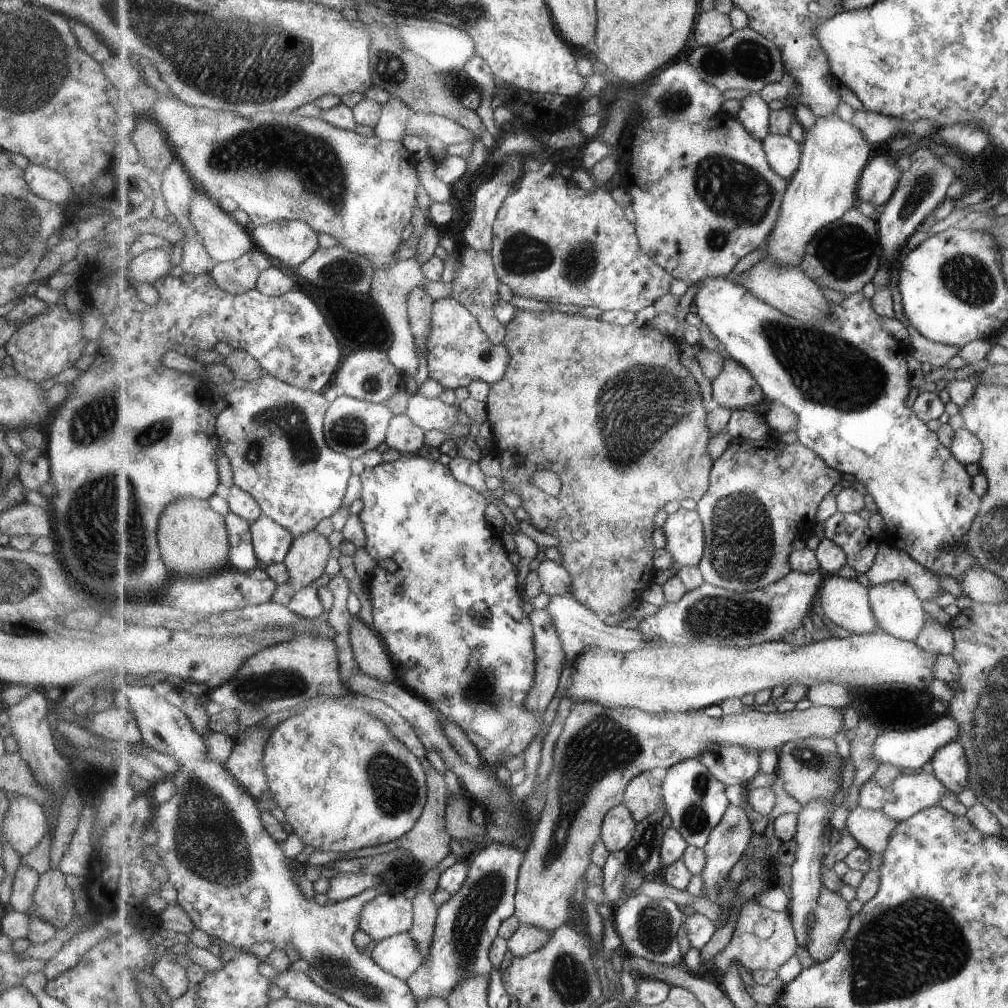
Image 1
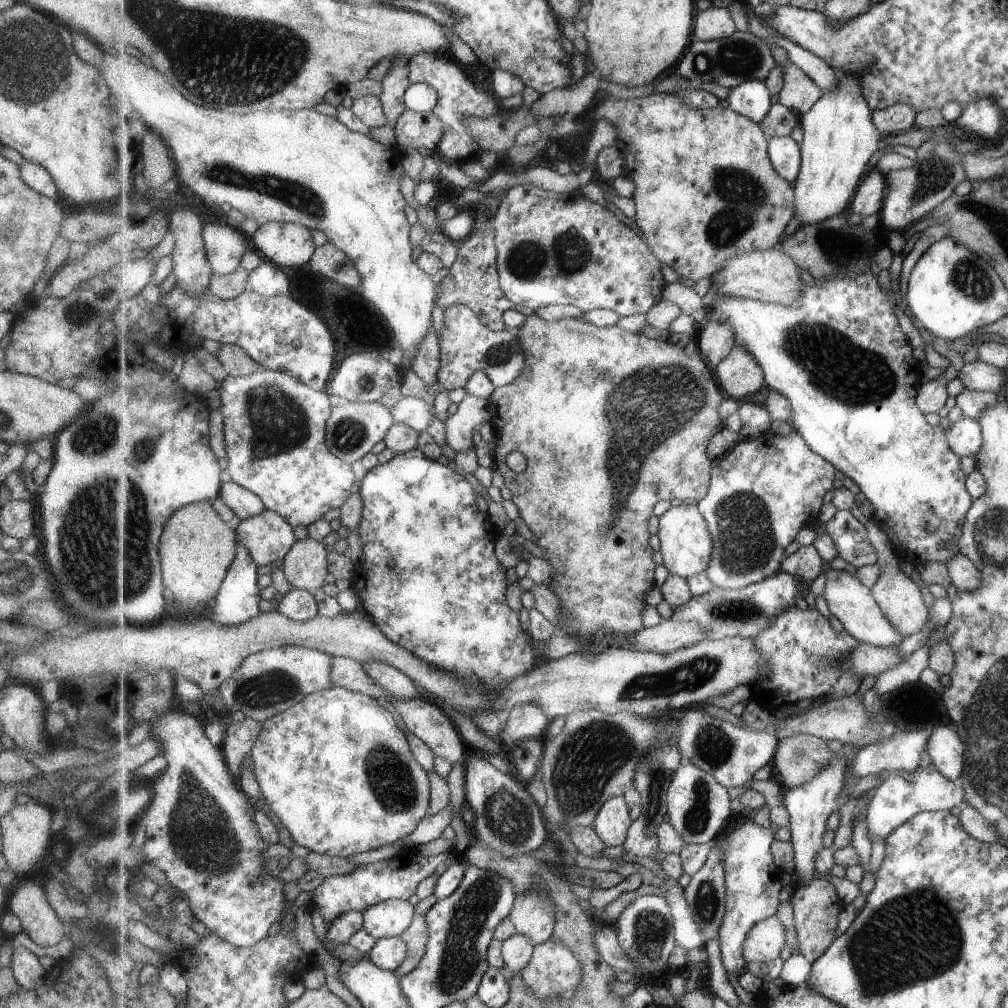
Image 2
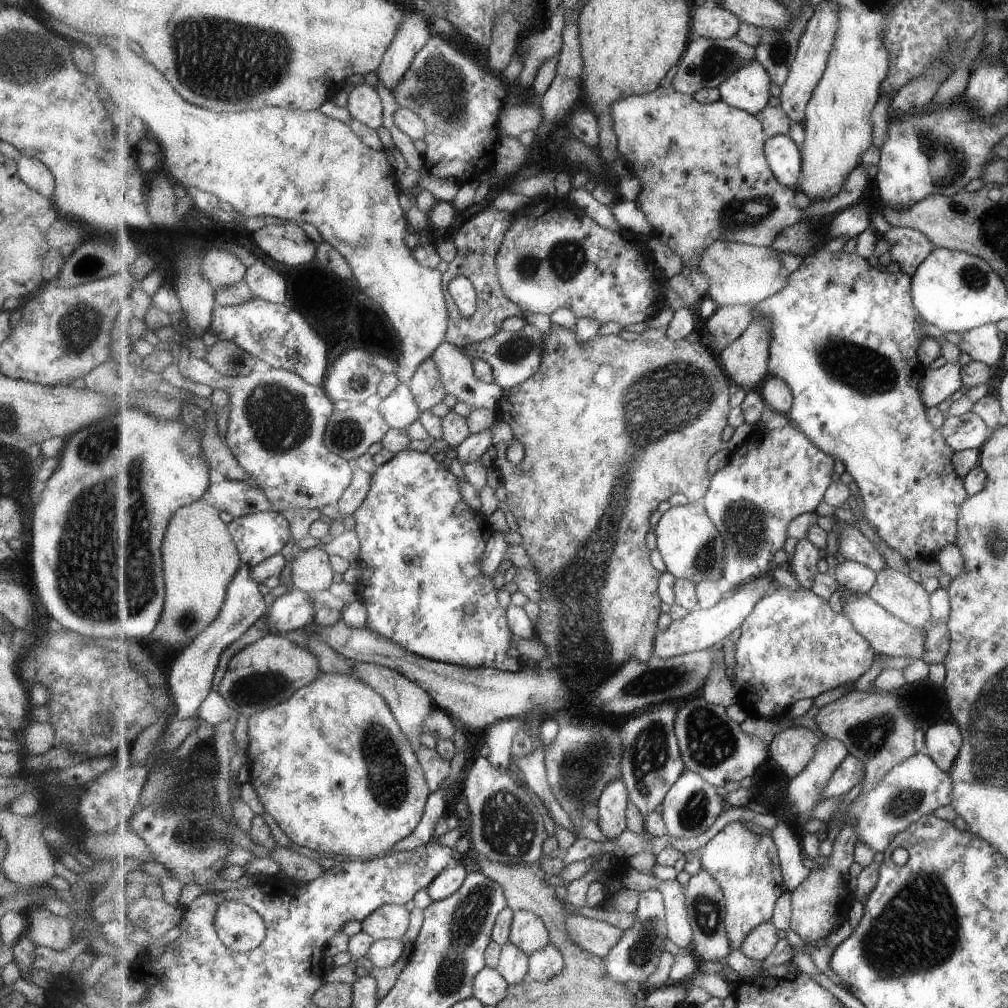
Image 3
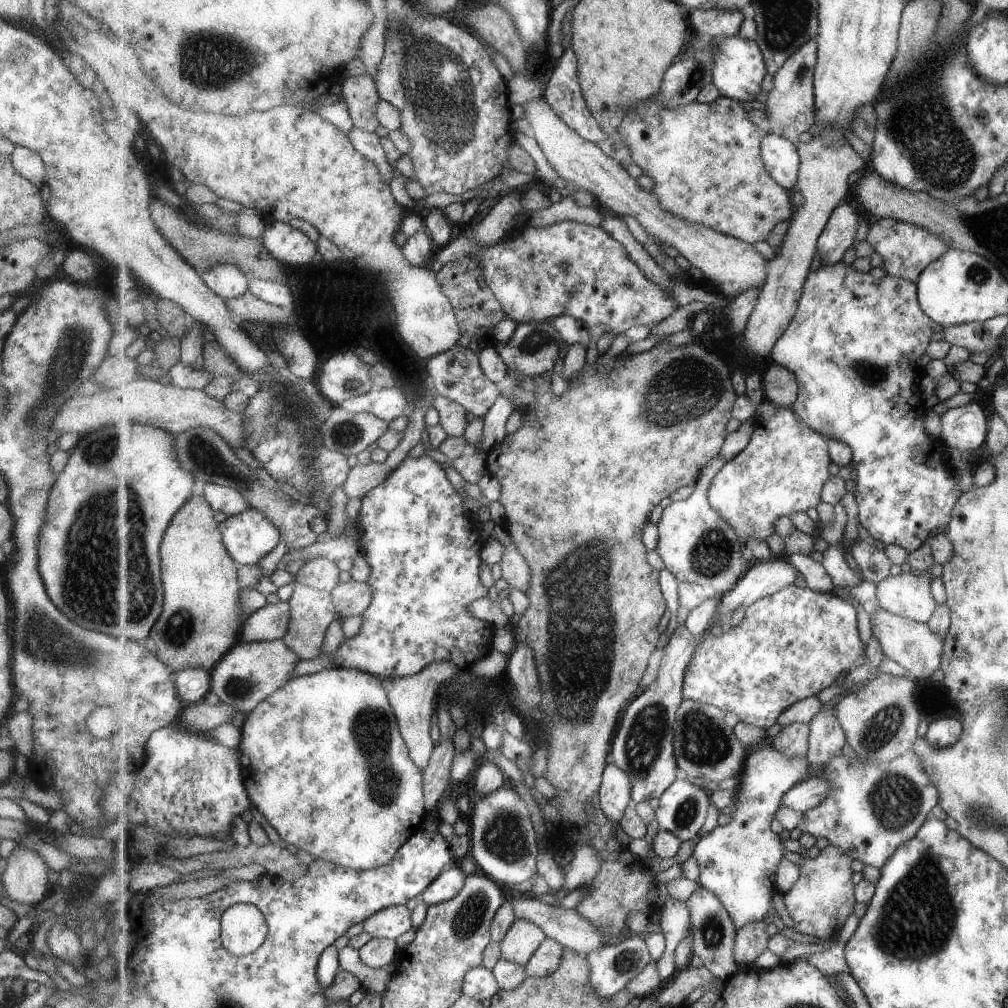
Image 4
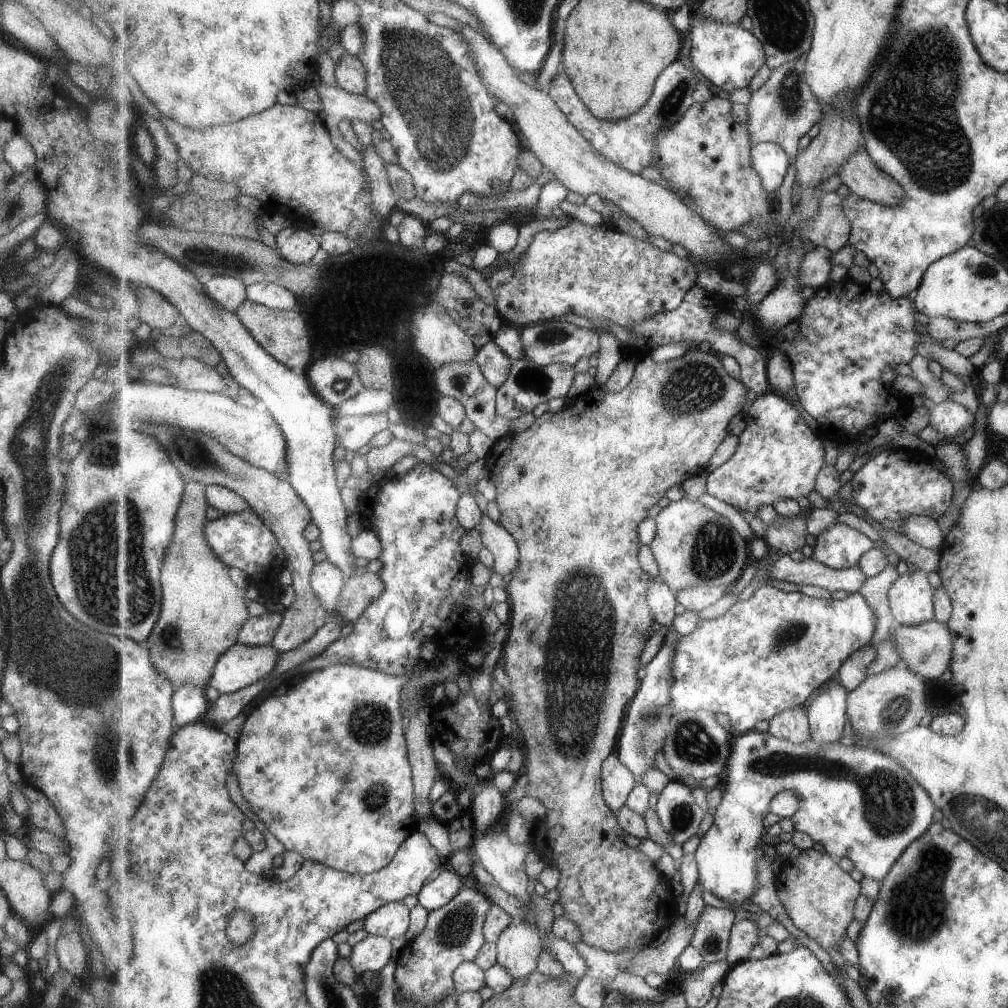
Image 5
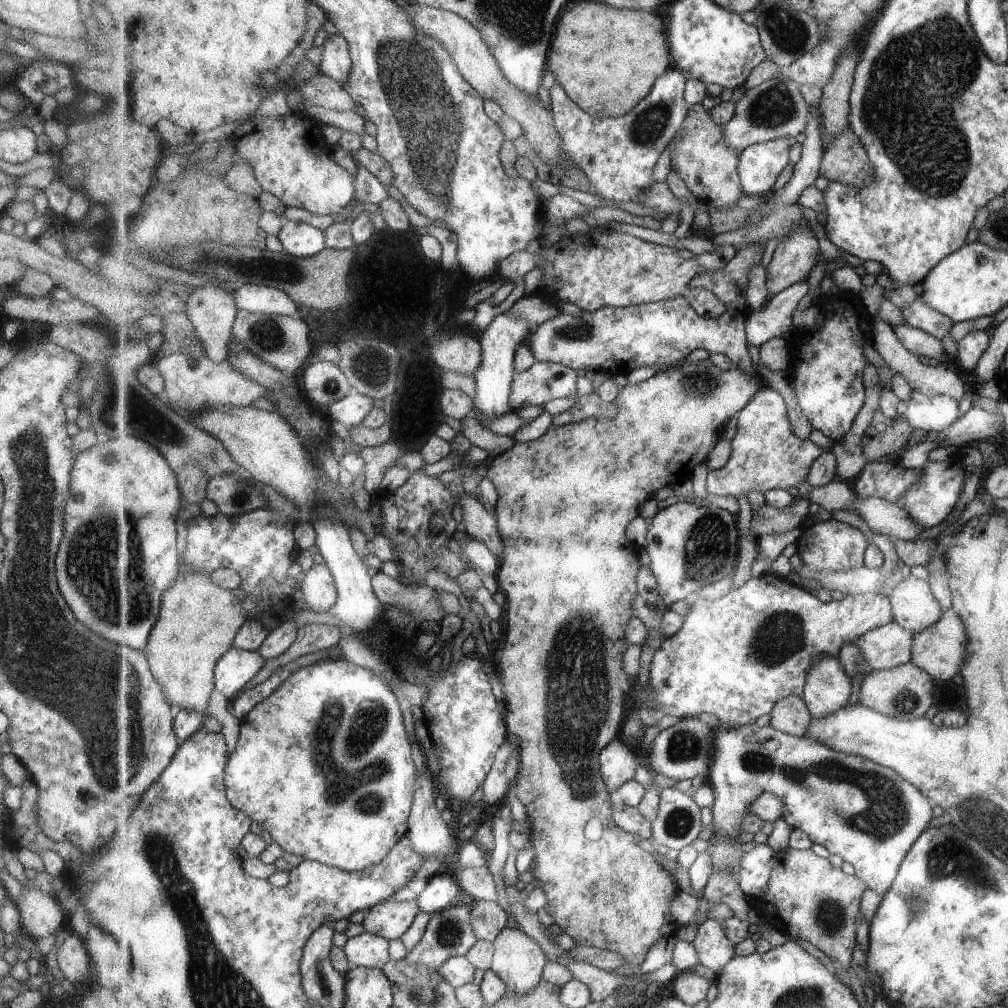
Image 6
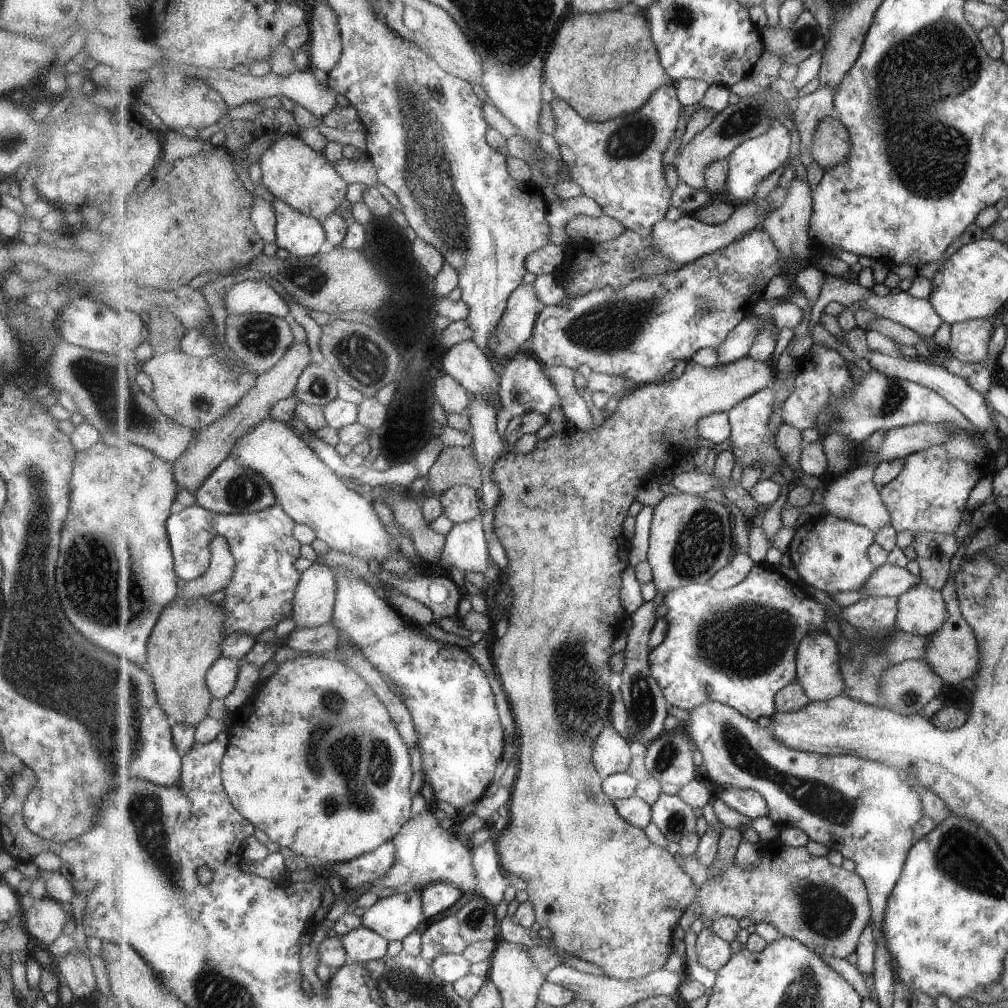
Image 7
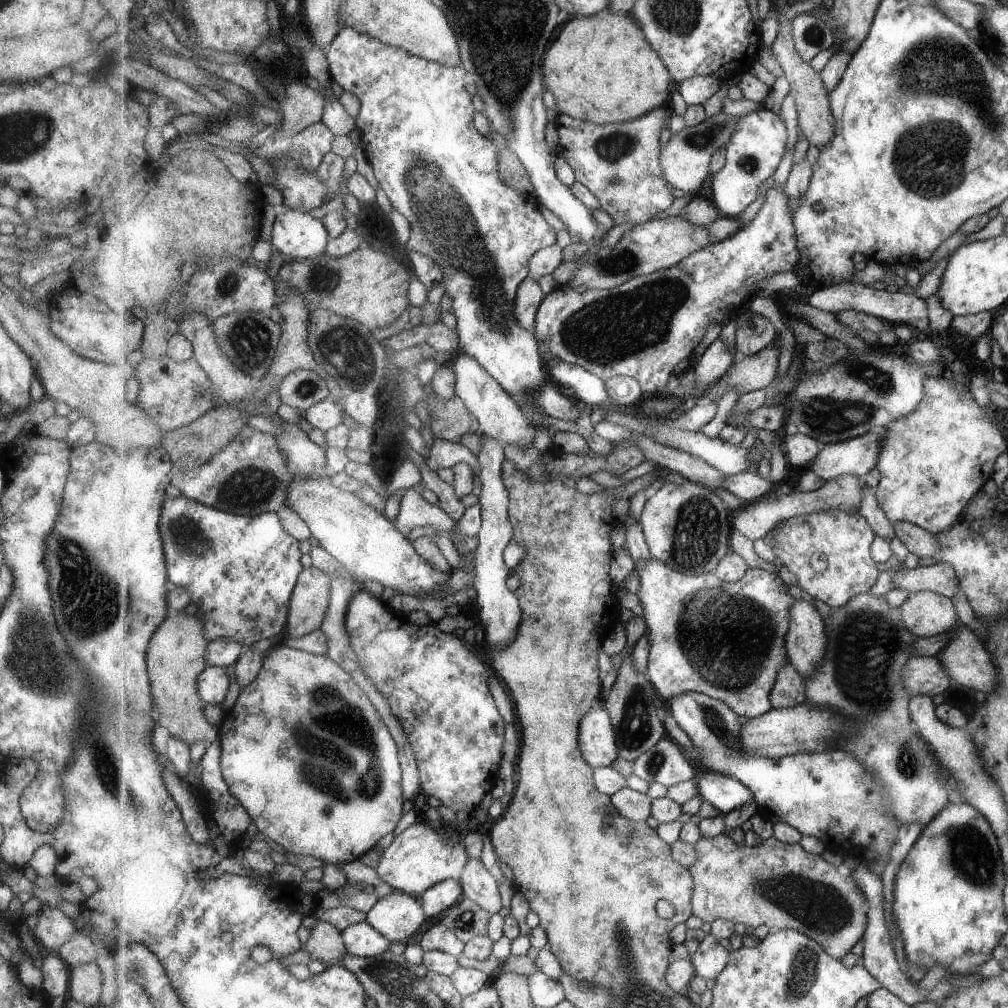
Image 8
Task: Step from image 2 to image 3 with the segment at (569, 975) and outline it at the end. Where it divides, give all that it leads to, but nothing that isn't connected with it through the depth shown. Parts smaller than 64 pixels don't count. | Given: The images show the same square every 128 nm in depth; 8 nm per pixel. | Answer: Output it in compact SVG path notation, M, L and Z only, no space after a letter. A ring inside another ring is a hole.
M551 943L530 956L528 978L548 982L558 976L565 969L565 966L566 963L561 950L557 944Z

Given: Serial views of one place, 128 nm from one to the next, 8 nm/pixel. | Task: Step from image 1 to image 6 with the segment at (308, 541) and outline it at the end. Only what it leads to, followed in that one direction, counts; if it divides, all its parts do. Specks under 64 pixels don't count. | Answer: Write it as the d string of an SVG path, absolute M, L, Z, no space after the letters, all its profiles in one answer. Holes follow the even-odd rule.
M319 562L306 572L302 592L304 601L314 612L329 612L339 600L338 586L330 567Z

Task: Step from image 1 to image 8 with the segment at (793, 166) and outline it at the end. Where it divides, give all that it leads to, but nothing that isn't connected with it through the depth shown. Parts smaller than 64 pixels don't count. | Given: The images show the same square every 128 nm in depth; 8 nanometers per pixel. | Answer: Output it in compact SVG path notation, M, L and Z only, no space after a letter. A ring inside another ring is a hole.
M764 106L763 108L757 112L743 115L737 132L733 134L731 142L727 145L725 166L712 175L713 202L717 206L717 210L721 212L722 217L734 224L737 216L741 216L757 200L759 190L763 188L763 184L768 183L769 178L773 178L773 174L777 172L777 168L781 164L783 154L787 152L787 126L785 126L785 122L778 111L767 109Z

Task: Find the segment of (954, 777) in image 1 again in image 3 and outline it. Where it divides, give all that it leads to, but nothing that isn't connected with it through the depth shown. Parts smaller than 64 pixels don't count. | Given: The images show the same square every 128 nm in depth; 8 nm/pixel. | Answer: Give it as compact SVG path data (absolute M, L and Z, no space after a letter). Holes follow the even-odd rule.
M953 720L933 725L928 728L924 737L927 754L943 771L951 771L964 744L964 737L958 724Z

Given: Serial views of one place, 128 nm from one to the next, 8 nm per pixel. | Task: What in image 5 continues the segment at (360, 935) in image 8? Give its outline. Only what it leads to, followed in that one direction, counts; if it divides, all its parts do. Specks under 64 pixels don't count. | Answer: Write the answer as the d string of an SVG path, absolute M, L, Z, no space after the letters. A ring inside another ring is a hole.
M369 935L363 942L352 946L351 964L357 974L379 972L393 959L391 939L383 936Z

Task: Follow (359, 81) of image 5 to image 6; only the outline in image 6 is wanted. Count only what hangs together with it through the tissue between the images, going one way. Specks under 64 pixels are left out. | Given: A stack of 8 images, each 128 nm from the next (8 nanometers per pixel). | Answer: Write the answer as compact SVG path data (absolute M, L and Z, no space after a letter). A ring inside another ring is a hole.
M329 34L323 48L319 70L333 80L345 84L353 72L353 60L347 39Z

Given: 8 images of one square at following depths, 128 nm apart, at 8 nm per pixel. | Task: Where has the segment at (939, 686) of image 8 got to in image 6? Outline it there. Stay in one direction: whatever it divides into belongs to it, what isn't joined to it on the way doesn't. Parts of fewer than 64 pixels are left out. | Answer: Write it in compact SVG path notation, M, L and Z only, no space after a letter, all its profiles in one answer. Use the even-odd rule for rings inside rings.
M911 660L891 670L881 670L881 672L872 670L868 673L861 682L858 701L871 710L877 710L879 714L885 714L897 720L917 720L923 718L927 710L933 706L935 684L936 680L919 666L915 666Z

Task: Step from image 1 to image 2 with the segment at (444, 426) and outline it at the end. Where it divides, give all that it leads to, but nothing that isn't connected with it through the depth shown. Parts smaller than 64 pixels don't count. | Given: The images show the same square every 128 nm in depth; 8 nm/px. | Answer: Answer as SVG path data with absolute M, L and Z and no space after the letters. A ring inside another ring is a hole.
M403 398L391 412L398 423L404 423L419 433L428 430L435 415L435 410L430 408L428 402L419 398Z

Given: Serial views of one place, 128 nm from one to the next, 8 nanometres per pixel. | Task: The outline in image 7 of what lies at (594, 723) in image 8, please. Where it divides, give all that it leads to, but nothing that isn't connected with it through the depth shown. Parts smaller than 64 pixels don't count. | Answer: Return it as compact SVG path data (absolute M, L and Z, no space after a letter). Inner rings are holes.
M605 724L601 734L597 736L593 762L604 778L629 770L631 757L636 753L633 747L613 728L613 724Z

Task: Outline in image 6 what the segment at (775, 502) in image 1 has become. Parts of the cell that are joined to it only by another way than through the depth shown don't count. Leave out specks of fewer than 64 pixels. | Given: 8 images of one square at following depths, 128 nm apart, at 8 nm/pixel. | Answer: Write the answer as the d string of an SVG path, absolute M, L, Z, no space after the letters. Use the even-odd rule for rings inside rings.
M763 386L755 398L740 410L736 416L738 425L730 444L731 456L725 465L706 473L706 488L711 494L747 498L749 491L767 494L769 490L796 488L801 481L807 481L811 466L821 458L825 448L821 448L808 438L798 438L793 433L785 398L769 386Z

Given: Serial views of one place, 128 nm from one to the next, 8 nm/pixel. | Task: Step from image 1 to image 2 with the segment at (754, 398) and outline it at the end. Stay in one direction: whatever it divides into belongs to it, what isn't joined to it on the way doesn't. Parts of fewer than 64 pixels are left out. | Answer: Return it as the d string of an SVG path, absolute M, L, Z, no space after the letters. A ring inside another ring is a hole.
M736 345L729 357L715 368L715 374L725 394L740 401L766 388L759 362L741 345Z

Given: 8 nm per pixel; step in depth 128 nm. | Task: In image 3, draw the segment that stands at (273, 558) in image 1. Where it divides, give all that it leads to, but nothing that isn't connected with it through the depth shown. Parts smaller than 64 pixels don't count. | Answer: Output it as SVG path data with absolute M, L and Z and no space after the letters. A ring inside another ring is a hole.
M278 510L235 517L228 524L228 530L238 547L243 565L249 567L287 552L293 541L289 522Z

